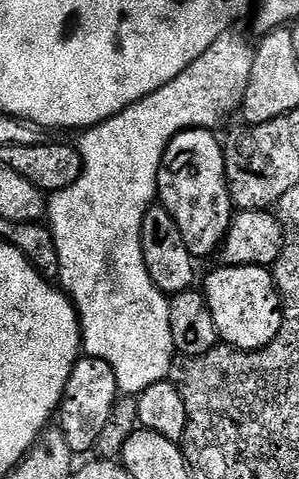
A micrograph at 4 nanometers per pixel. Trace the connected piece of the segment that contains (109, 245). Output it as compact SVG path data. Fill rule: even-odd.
M241 27L223 31L223 35L219 35L219 39L215 39L215 43L211 43L211 47L207 47L207 51L203 51L203 55L199 55L199 59L195 59L195 63L191 63L191 67L187 67L187 71L175 75L175 79L171 79L171 83L167 83L163 87L159 87L159 91L155 91L151 95L131 103L131 107L119 111L119 115L115 115L103 123L92 125L90 129L84 130L78 136L81 138L75 141L75 148L81 156L79 179L75 179L75 183L71 183L71 187L67 187L63 191L48 194L47 224L51 235L55 239L55 251L59 251L59 285L64 292L68 293L69 300L72 301L73 306L77 309L78 317L81 318L81 348L84 356L103 359L103 363L107 363L111 367L111 371L115 371L117 387L122 394L133 393L133 395L140 395L147 391L152 384L166 380L175 360L175 350L171 339L169 297L162 293L159 287L155 287L155 283L147 271L147 263L143 259L143 247L141 246L143 219L147 215L147 211L152 209L158 200L157 180L159 179L161 160L175 135L179 135L188 129L216 130L218 128L217 124L224 119L225 113L236 114L240 110L241 100L247 91L247 79L251 79L251 63L255 63L255 45L252 40L249 42L248 35L241 30Z

